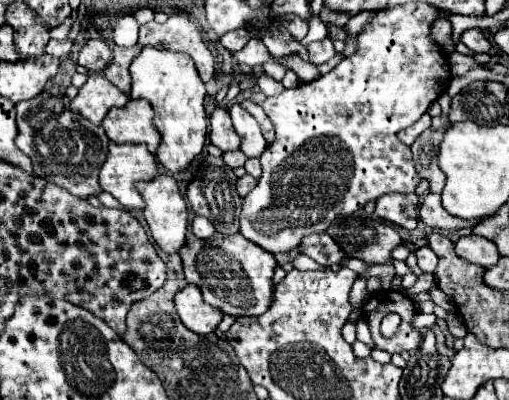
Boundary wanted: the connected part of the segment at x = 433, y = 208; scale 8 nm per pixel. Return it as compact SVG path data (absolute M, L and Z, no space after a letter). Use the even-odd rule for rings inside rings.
M437 193L425 195L419 215L425 225L429 225L433 229L447 229L447 231L457 231L461 227L473 227L479 223L479 221L463 221L455 215L449 215L441 205L441 195L437 195Z

